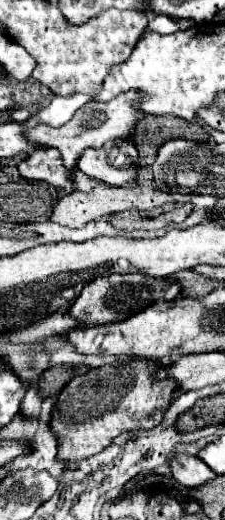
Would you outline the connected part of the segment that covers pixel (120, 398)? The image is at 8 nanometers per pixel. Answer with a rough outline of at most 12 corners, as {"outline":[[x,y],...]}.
{"outline":[[117,359],[71,379],[51,413],[59,461],[151,429],[173,381]]}

